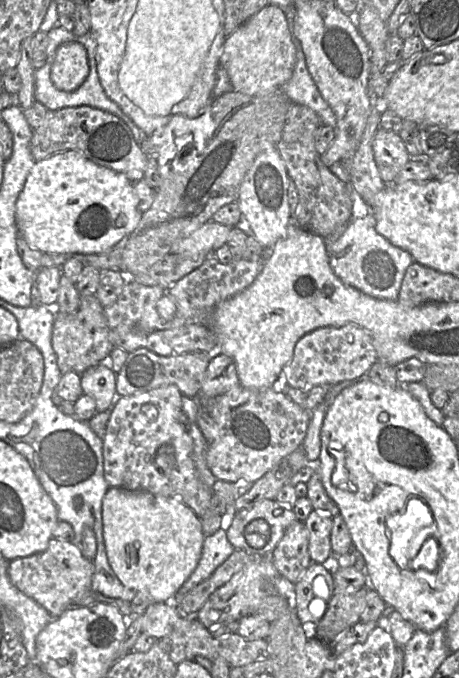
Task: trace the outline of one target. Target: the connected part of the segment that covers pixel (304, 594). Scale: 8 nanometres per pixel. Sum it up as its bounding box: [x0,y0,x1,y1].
[295,563,334,623]

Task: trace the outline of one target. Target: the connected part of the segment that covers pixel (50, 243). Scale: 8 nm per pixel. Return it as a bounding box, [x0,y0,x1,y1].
[14,150,142,254]

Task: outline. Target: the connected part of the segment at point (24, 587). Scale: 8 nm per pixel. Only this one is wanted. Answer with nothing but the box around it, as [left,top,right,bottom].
[8,538,93,618]

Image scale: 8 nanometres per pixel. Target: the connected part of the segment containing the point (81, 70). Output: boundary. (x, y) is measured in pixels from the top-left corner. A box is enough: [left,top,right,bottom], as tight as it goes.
[51,42,89,91]

